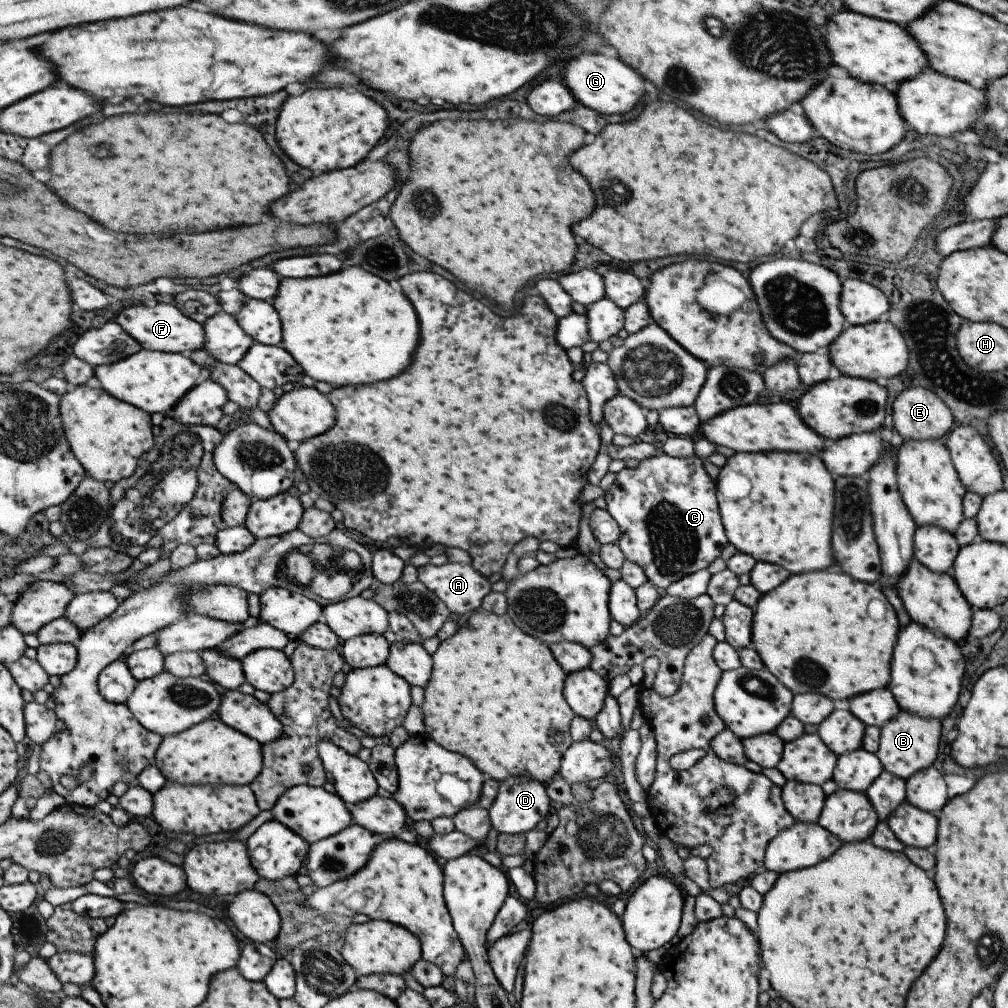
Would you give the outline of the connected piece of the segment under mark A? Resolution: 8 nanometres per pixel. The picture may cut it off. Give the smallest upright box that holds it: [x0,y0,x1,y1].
[416,563,490,614]

